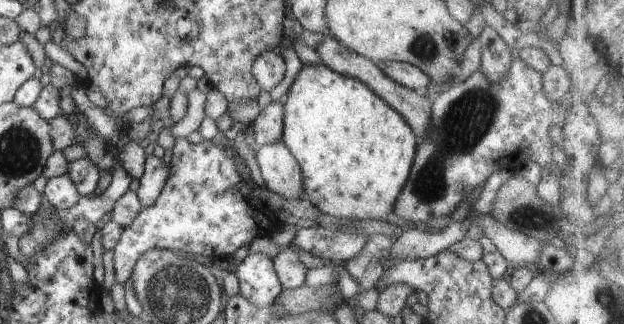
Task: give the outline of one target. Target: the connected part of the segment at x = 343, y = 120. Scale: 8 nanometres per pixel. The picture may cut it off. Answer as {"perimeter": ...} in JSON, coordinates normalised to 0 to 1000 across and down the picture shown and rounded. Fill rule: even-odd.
{"perimeter":[[[486,201],[481,225],[474,231],[474,244],[455,296],[455,392],[450,429],[462,460],[471,478],[474,500],[481,509],[484,534],[484,565],[487,565],[487,602],[494,608],[494,620],[505,633],[505,642],[518,660],[530,664],[542,676],[559,676],[577,685],[580,679],[619,679],[619,670],[631,651],[635,614],[641,608],[641,590],[651,577],[663,485],[671,438],[667,432],[663,404],[657,398],[657,386],[647,373],[647,361],[641,358],[625,324],[620,324],[599,281],[595,281],[580,250],[558,238],[554,231],[529,216],[526,207],[514,201]]]}

